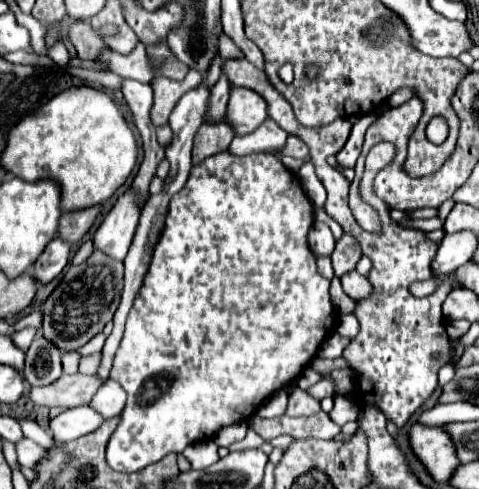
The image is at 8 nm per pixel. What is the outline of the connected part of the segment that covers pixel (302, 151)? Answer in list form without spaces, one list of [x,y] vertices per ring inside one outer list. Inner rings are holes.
[[[289,136],[285,146],[281,150],[277,150],[275,154],[279,154],[279,156],[293,156],[293,158],[305,158],[305,156],[309,156],[309,150],[307,150],[305,142],[301,142],[295,136]]]

